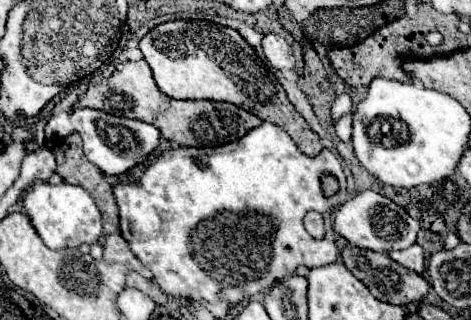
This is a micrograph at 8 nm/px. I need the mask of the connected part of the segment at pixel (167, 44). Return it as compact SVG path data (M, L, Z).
M169 21L151 29L139 41L139 49L153 69L157 87L167 97L233 103L257 115L261 121L283 127L305 155L313 157L323 149L319 135L311 131L307 121L291 105L281 83L235 29L209 21Z

